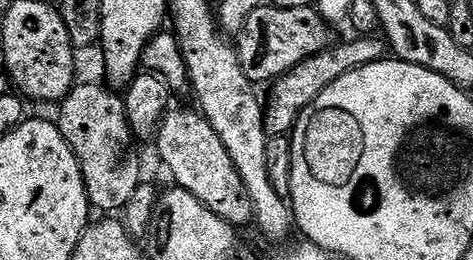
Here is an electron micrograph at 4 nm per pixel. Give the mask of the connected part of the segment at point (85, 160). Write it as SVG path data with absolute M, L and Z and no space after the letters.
M78 82L60 100L59 126L81 166L90 208L120 212L143 182L141 159L133 148L135 136L129 127L125 100L102 84Z

